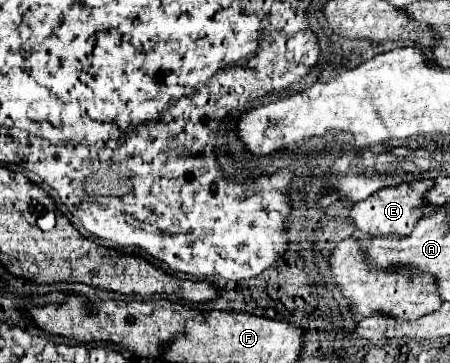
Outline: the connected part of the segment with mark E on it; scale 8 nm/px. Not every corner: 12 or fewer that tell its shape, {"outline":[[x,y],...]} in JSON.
{"outline":[[434,183],[384,187],[350,207],[362,231],[412,233]]}

